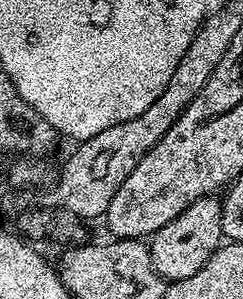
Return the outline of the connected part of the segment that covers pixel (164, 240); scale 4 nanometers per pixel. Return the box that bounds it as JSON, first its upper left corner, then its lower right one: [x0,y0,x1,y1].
[147,196,222,283]

